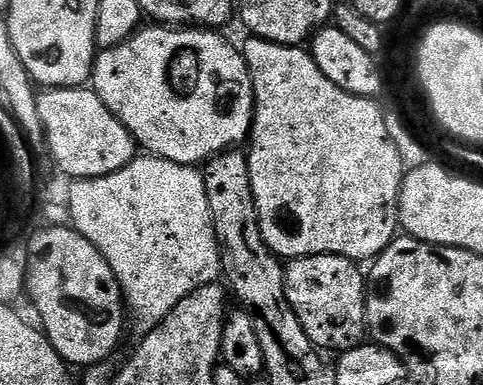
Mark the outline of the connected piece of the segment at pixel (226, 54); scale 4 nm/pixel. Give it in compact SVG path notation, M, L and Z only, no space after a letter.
M145 24L122 43L97 52L90 88L106 103L118 123L130 131L145 154L170 159L170 163L179 165L203 166L216 154L243 146L249 140L256 110L254 83L243 52L222 34L203 27Z

